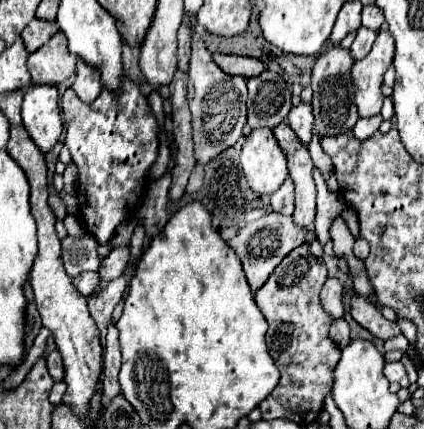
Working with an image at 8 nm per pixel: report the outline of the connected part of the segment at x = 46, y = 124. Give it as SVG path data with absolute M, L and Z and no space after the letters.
M31 85L23 97L21 117L39 151L49 153L59 143L63 133L63 121L57 105L57 87Z

